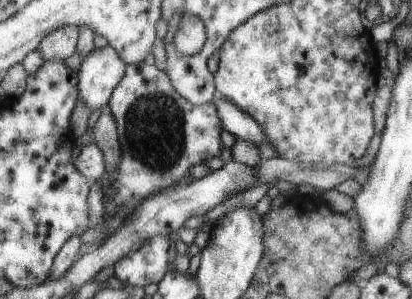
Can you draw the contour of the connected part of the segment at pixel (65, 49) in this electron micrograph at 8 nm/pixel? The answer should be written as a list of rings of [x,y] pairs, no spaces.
[[[65,25],[54,30],[39,45],[38,51],[46,60],[64,61],[78,52],[80,41],[80,28],[73,25]]]

